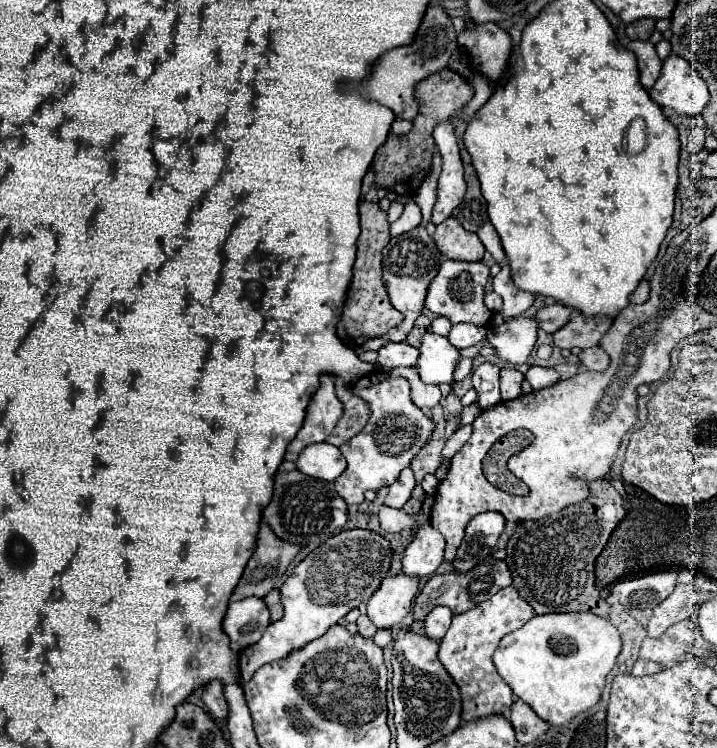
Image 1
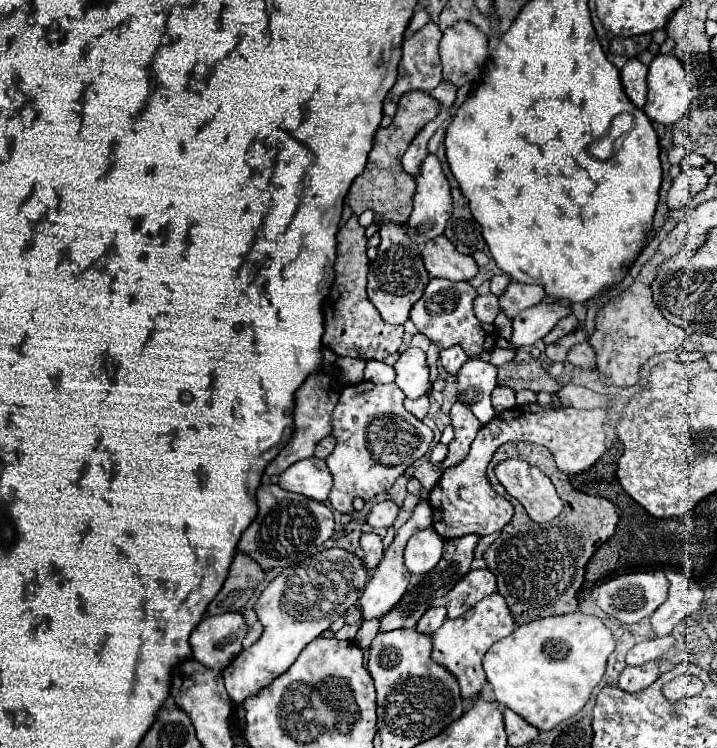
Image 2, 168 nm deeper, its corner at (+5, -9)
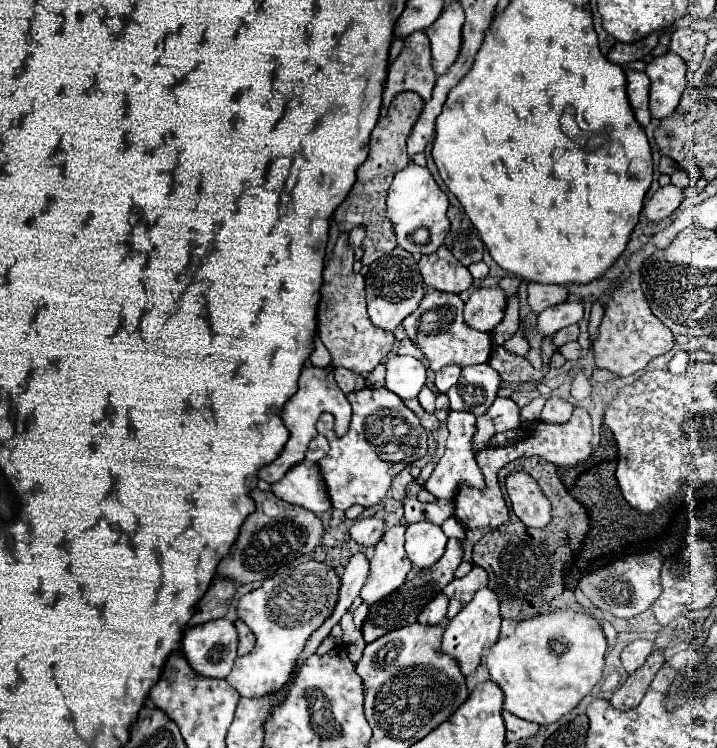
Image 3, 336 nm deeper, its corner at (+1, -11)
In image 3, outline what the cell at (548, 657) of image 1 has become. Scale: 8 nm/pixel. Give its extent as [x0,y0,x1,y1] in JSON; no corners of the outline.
[485,610,605,726]

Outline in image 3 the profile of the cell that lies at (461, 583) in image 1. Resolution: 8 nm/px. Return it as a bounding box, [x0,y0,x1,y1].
[443,564,487,618]

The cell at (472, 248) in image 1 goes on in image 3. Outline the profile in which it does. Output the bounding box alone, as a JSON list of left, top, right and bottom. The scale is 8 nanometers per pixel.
[419,246,473,294]

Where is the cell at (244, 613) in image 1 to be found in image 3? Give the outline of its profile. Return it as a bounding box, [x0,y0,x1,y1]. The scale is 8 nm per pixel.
[181,618,237,678]

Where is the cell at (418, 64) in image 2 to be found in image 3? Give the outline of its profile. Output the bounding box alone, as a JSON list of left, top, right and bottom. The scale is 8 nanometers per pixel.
[383,32,437,106]

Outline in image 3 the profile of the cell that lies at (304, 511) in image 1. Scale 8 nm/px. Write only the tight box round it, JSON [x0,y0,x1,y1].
[217,490,323,584]

